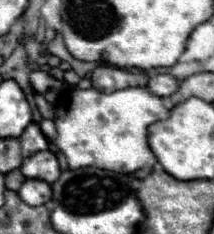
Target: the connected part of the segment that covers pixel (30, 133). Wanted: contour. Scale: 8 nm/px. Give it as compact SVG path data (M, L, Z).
M31 122L25 132L19 136L19 142L21 142L21 150L23 150L23 156L29 158L33 156L35 152L41 152L41 150L49 150L49 142L47 138L43 136L39 124Z

